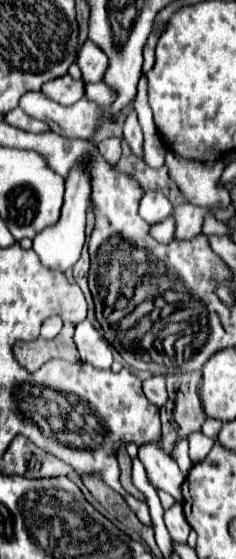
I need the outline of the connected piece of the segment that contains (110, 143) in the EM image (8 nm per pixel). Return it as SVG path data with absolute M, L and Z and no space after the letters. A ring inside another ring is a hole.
M111 137L111 139L105 139L97 145L99 153L105 157L105 161L109 165L117 165L117 161L121 159L121 141L117 137Z

